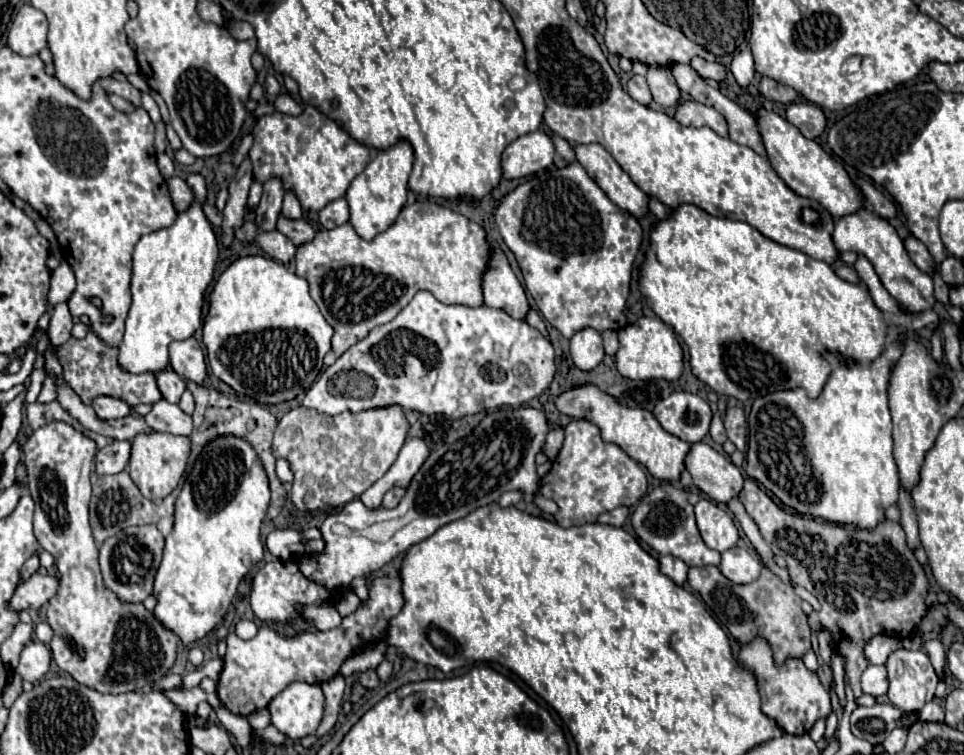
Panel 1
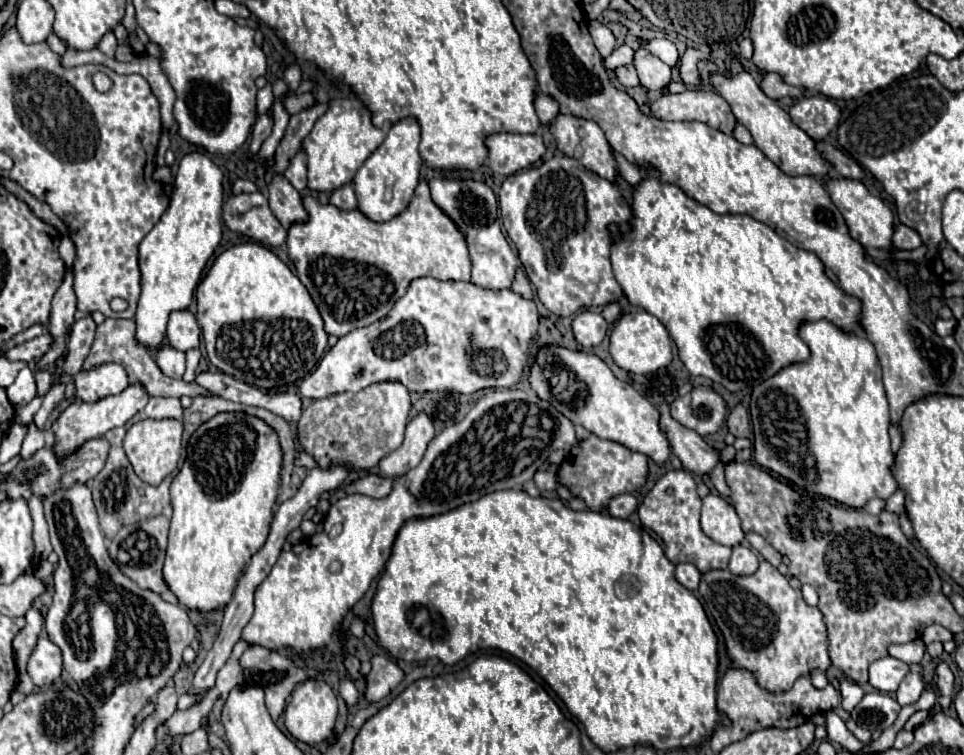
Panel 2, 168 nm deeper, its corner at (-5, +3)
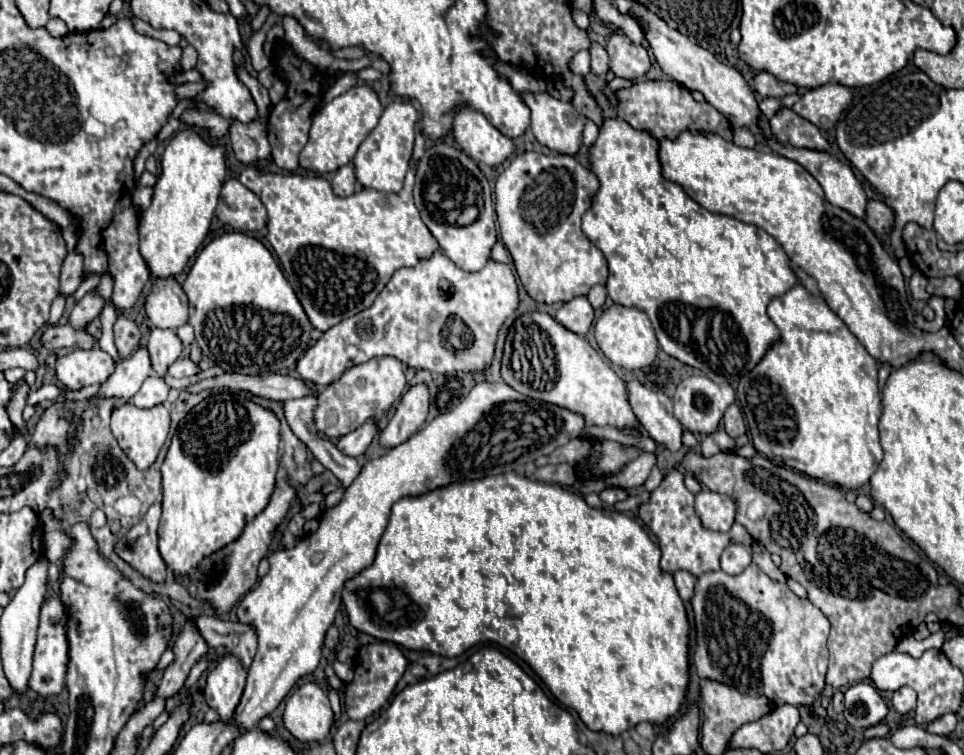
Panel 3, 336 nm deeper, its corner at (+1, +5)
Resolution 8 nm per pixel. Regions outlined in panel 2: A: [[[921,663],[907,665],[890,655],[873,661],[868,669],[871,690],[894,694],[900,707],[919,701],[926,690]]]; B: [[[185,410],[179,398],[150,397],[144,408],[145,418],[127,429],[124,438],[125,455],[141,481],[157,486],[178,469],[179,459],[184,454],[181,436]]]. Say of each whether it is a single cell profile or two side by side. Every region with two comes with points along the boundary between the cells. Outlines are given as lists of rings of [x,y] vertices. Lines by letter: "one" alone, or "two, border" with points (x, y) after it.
A: two, border (908, 665), (908, 670), (902, 677), (894, 694)
B: two, border (145, 418), (163, 419), (171, 417), (181, 421)

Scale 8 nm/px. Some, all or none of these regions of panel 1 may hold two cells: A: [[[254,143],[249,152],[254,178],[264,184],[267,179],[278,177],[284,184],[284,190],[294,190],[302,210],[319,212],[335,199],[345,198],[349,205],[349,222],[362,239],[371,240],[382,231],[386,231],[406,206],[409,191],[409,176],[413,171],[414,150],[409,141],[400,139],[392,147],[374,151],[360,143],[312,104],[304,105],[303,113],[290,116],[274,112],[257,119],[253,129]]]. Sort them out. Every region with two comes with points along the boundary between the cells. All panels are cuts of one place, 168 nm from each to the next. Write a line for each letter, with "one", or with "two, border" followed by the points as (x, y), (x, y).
A: two, border (374, 151), (370, 160), (349, 183), (345, 190), (345, 197)

